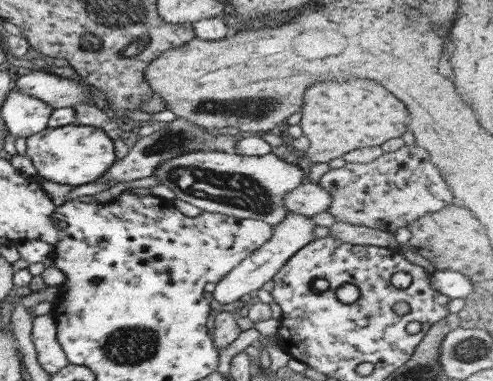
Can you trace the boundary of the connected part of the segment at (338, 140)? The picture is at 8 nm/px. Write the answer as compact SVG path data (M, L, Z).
M351 78L347 82L317 82L305 90L305 108L301 110L299 125L310 144L302 163L306 167L329 163L357 148L381 146L390 138L401 137L409 130L409 123L405 104L373 80Z

